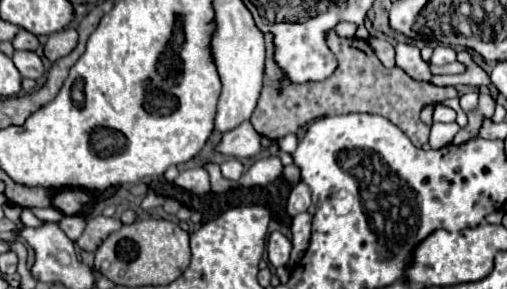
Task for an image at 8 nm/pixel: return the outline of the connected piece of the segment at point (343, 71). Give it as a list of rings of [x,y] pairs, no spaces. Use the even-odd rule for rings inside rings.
[[[331,30],[327,34],[329,48],[333,50],[333,54],[339,60],[339,66],[331,78],[327,78],[325,82],[307,82],[301,86],[293,86],[291,82],[281,82],[281,86],[285,86],[285,90],[273,90],[273,86],[269,86],[269,82],[273,82],[273,78],[277,78],[277,74],[281,74],[281,70],[277,70],[277,66],[273,66],[273,58],[269,58],[269,50],[273,50],[271,40],[273,38],[269,38],[269,34],[267,34],[265,36],[265,42],[267,42],[265,84],[263,84],[263,92],[257,102],[257,108],[251,116],[253,128],[261,136],[267,136],[271,140],[279,140],[287,134],[295,134],[301,126],[309,124],[313,118],[333,116],[333,114],[349,114],[349,112],[369,112],[369,114],[381,114],[381,116],[389,118],[395,126],[399,126],[411,138],[411,142],[417,148],[421,148],[423,144],[427,144],[429,130],[431,130],[431,126],[421,122],[421,118],[419,118],[421,110],[429,104],[439,104],[445,98],[459,96],[459,92],[455,88],[439,88],[431,82],[413,80],[405,70],[401,70],[401,68],[397,70],[397,66],[393,70],[383,66],[383,72],[381,72],[381,62],[377,60],[375,52],[371,50],[371,46],[365,40],[341,38],[335,30]]]

